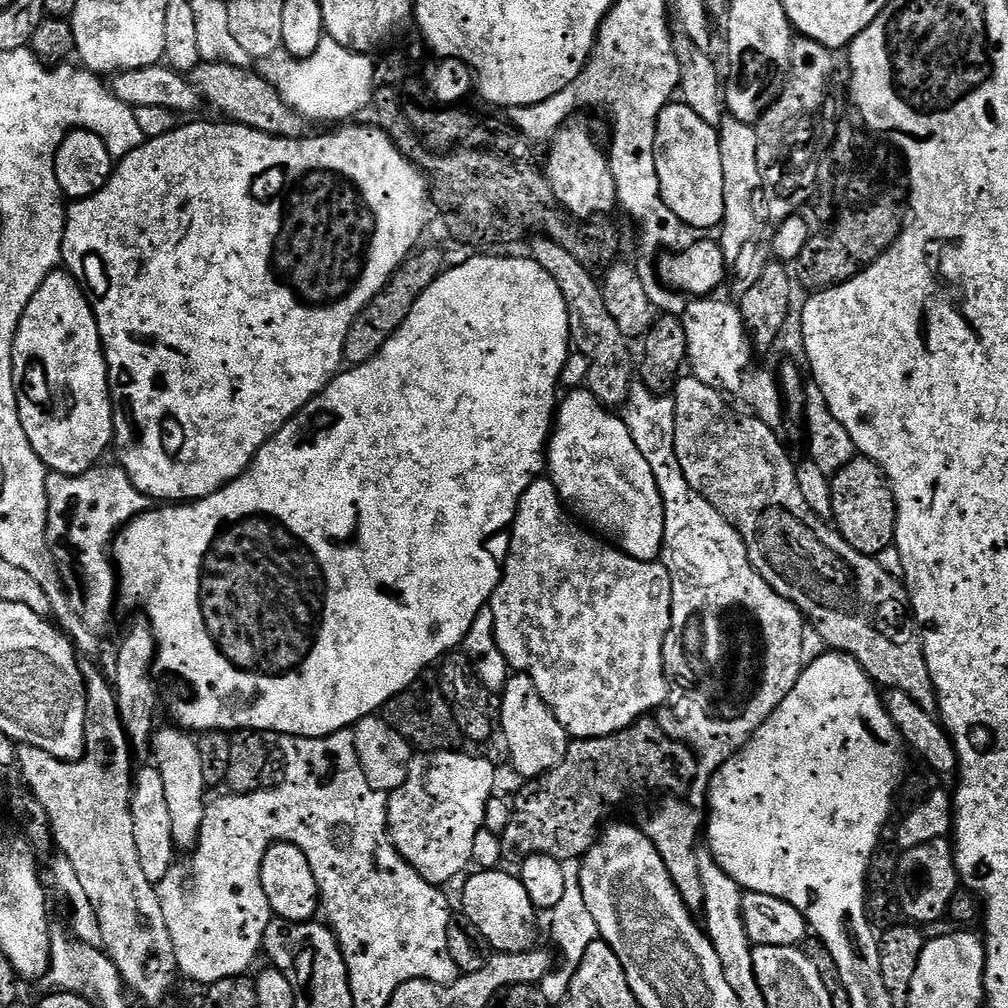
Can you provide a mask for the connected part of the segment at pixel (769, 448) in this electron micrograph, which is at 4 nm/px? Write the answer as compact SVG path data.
M684 374L676 382L674 393L676 404L676 441L674 442L674 450L678 454L678 466L682 466L682 474L686 478L686 482L690 482L693 490L703 500L710 502L712 509L718 514L722 514L722 518L726 518L726 522L730 522L730 526L734 526L734 530L748 548L748 557L754 566L754 570L758 570L758 574L762 574L762 578L766 583L783 600L789 600L803 614L805 621L810 625L811 631L813 628L828 643L827 647L831 651L843 652L845 656L853 656L862 666L864 673L872 679L872 683L881 689L891 690L897 688L902 690L902 694L910 694L910 698L914 698L914 702L918 702L918 706L922 706L922 710L935 713L937 711L936 688L932 685L930 670L924 661L924 644L920 641L920 629L917 628L915 619L910 611L907 587L899 579L886 574L876 559L854 550L854 546L846 543L831 523L820 520L814 514L814 510L810 510L810 506L806 506L806 498L802 498L802 490L798 490L796 464L794 460L788 457L788 452L784 449L783 442L776 437L778 435L777 429L772 428L766 422L757 420L755 415L748 414L748 416L743 416L742 413L735 412L723 398L725 399L717 389L706 386L697 376Z

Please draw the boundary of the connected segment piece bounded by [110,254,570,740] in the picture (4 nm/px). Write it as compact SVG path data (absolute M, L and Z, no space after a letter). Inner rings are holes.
M472 254L472 257L470 257L470 258L469 258L469 260L468 260L468 261L466 261L466 262L465 262L465 264L460 264L460 265L458 265L458 266L457 266L457 268L452 268L452 267L449 267L449 268L448 268L448 269L447 269L447 270L445 270L445 271L443 271L443 272L441 272L441 274L440 274L440 276L439 276L439 277L438 277L438 279L436 279L436 281L435 281L435 282L434 282L434 283L432 283L432 284L431 284L431 285L430 285L430 286L429 286L429 287L428 287L428 289L427 289L427 290L426 290L426 294L422 294L422 298L418 298L418 302L417 302L417 303L416 303L416 305L415 305L415 306L414 306L414 310L410 310L410 314L409 314L409 315L408 315L408 317L407 317L407 318L406 318L406 322L402 322L402 326L398 326L398 330L397 330L397 331L396 331L396 333L394 333L394 335L392 335L392 337L390 337L390 338L389 338L389 339L388 339L388 340L387 340L387 341L386 341L386 343L384 343L384 345L383 345L383 346L382 346L382 350L381 350L381 351L380 351L380 353L379 353L379 354L377 354L377 356L375 356L375 357L374 357L374 358L370 358L370 359L369 359L369 360L367 360L367 361L366 361L366 362L365 362L365 364L358 364L358 365L355 365L355 366L352 366L352 367L349 367L349 368L348 368L348 369L347 369L347 370L348 370L348 371L349 371L349 372L347 372L347 370L344 370L344 371L341 371L341 372L340 372L340 373L339 373L339 374L338 374L338 375L336 375L336 376L335 376L335 377L334 377L334 378L333 378L333 379L332 379L332 381L331 381L331 382L329 382L329 383L328 383L328 385L327 385L327 386L326 386L326 387L324 387L324 391L323 391L323 392L319 392L319 393L318 393L318 395L317 395L317 396L315 396L315 397L314 397L314 399L313 399L313 400L312 400L312 401L311 401L311 402L310 402L310 403L309 403L309 404L308 404L308 405L307 405L307 406L305 406L305 408L304 408L304 409L303 409L303 410L301 410L301 412L299 412L299 413L298 413L298 414L297 414L297 415L296 415L296 416L294 416L294 417L292 417L292 419L291 419L291 420L289 420L289 421L288 421L288 423L286 423L286 424L283 424L283 426L281 426L281 427L280 427L280 428L279 428L279 429L278 429L278 430L277 430L277 432L275 432L275 434L273 434L273 435L272 435L272 437L270 437L270 438L269 438L269 439L268 439L268 441L267 441L267 442L266 442L266 443L264 443L264 444L263 444L263 446L262 446L262 447L260 447L260 449L259 449L259 450L258 450L258 454L257 454L257 455L256 455L256 456L255 456L255 457L254 457L254 458L253 458L253 460L252 460L252 461L251 461L251 462L250 462L250 466L249 466L249 467L248 467L248 469L246 469L246 470L245 470L245 471L244 471L244 472L243 472L243 473L242 473L242 475L240 475L240 476L239 476L239 477L238 477L238 478L237 478L237 480L232 480L232 481L230 481L230 483L228 483L228 485L227 485L227 486L226 486L226 487L225 487L225 488L220 488L220 489L219 489L219 490L217 490L217 492L215 492L215 493L214 493L214 494L210 494L210 495L209 495L209 496L207 496L207 497L206 497L206 499L204 499L204 500L194 500L194 501L191 501L191 502L176 502L176 503L173 503L173 504L172 504L172 505L171 505L171 506L156 506L156 509L155 509L155 507L153 507L153 508L152 508L152 509L151 509L151 510L147 510L147 511L144 511L144 512L143 512L143 513L141 513L141 515L140 515L140 516L136 516L136 517L134 517L134 518L132 518L132 520L131 520L131 521L129 521L129 523L128 523L128 524L127 524L127 525L125 525L125 526L124 526L124 527L123 527L123 528L121 528L121 529L120 529L120 531L119 531L119 533L118 533L118 535L117 535L117 536L116 536L116 537L115 537L115 540L114 540L114 543L113 543L113 544L112 544L112 545L111 545L111 548L110 548L110 552L111 552L111 555L112 555L112 552L113 552L113 554L114 554L114 555L116 555L116 568L117 568L117 570L118 570L118 571L120 571L120 596L121 596L121 598L122 598L122 599L124 599L124 600L125 600L125 602L126 602L126 603L128 603L128 604L141 604L141 606L142 606L142 607L144 607L144 610L142 610L142 612L143 612L143 615L144 615L144 616L145 616L145 617L147 617L147 619L148 619L148 621L149 621L149 623L150 623L150 624L151 624L151 626L152 626L152 632L153 632L153 634L154 634L154 636L155 636L155 637L156 637L156 656L155 656L155 663L154 663L154 672L155 672L155 675L156 675L156 676L157 676L157 677L159 677L159 679L160 679L160 680L161 680L161 678L162 678L162 679L164 679L164 684L163 684L163 682L162 682L162 688L163 688L163 691L164 691L164 692L165 692L165 693L166 693L166 691L168 691L168 712L169 712L169 714L170 714L170 715L172 715L172 716L173 716L173 718L174 718L174 719L176 719L176 720L177 720L177 721L176 721L176 720L173 720L173 721L175 721L175 723L176 723L176 724L177 724L177 725L179 725L179 727L180 727L180 728L181 728L181 729L184 729L184 730L187 730L187 731L188 731L188 732L189 732L189 733L192 733L192 734L203 734L203 733L206 733L206 732L218 732L218 731L221 731L221 730L223 730L223 731L225 731L225 732L227 732L227 733L229 733L229 734L232 734L232 733L235 733L235 732L236 732L236 731L237 731L237 730L251 730L251 731L254 731L254 732L259 732L259 733L261 733L261 734L268 734L268 733L267 733L267 732L280 732L280 733L279 733L279 735L280 735L280 736L281 736L281 737L285 737L285 736L305 736L305 737L306 737L306 738L310 738L310 739L311 739L311 740L313 740L313 739L314 739L314 738L318 738L318 737L319 737L319 736L329 736L329 735L330 735L330 734L334 734L334 733L335 733L335 732L342 732L342 731L345 731L345 730L348 730L348 729L351 729L351 728L352 728L352 727L353 727L353 726L354 726L354 725L356 725L356 723L358 723L358 721L360 721L360 720L365 720L365 719L366 719L366 717L367 717L367 716L370 716L370 715L373 715L373 714L376 714L376 713L379 713L379 712L380 712L380 711L381 711L381 709L383 709L383 707L384 707L384 705L385 705L385 704L387 704L387 703L388 703L388 701L389 701L389 700L391 700L391 699L392 699L392 697L394 697L394 696L397 696L397 695L398 695L398 694L399 694L399 693L400 693L400 692L401 692L401 691L402 691L402 690L406 690L406 689L407 689L407 688L409 688L409 686L410 686L410 685L412 685L412 684L413 684L413 682L414 682L414 681L416 681L416 680L419 680L419 679L421 679L421 677L423 677L423 676L424 676L424 675L425 675L425 673L427 673L427 672L424 672L424 671L426 671L426 670L427 670L427 668L428 668L428 667L430 667L430 666L431 666L431 664L432 664L432 663L434 663L434 664L433 664L433 665L435 665L435 664L436 664L436 663L437 663L437 661L439 661L439 660L440 660L440 659L441 659L441 658L443 658L443 657L445 657L445 656L447 656L447 655L448 655L448 653L449 653L449 652L451 652L451 651L453 651L453 650L456 650L456 649L459 649L459 648L460 648L460 647L461 647L461 645L463 645L463 643L464 643L464 639L465 639L465 638L466 638L466 634L467 634L467 633L468 633L468 631L469 631L469 630L470 630L470 626L474 626L474 618L478 618L478 614L479 614L479 613L480 613L480 612L481 612L481 611L482 611L482 610L483 610L483 609L484 609L484 608L486 608L486 607L489 607L489 604L490 604L490 601L491 601L491 599L492 599L492 592L493 592L493 590L495 590L495 589L496 589L496 587L498 587L498 586L499 586L499 585L500 585L500 574L501 574L501 571L502 571L502 564L501 564L501 561L500 561L500 560L499 560L499 559L498 559L498 556L497 556L497 560L496 560L496 556L495 556L495 554L494 554L494 553L492 553L492 552L491 552L491 550L490 550L490 549L488 549L488 543L490 543L490 542L491 542L491 540L492 540L492 536L496 536L496 535L498 535L498 534L499 534L499 532L500 532L500 528L504 528L504 529L507 529L507 528L508 528L508 527L509 527L509 524L510 524L510 522L511 522L511 521L513 521L513 520L515 520L515 518L516 518L516 505L517 505L517 504L519 504L519 503L520 503L520 499L521 499L521 498L522 498L522 494L526 494L526 490L527 490L527 489L528 489L528 488L529 488L529 487L530 487L530 485L532 485L532 484L533 484L533 483L534 483L534 482L535 482L535 481L536 481L536 480L537 480L537 479L538 479L538 477L539 477L539 476L540 476L540 475L541 475L541 473L543 473L543 472L544 472L544 471L545 471L545 468L546 468L546 456L545 456L545 452L546 452L546 449L547 449L547 446L548 446L548 437L549 437L549 436L551 436L551 435L552 435L552 426L553 426L553 423L554 423L554 417L555 417L555 414L556 414L556 410L557 410L557 407L558 407L558 395L557 395L557 396L556 396L556 392L557 392L557 393L558 393L558 389L559 389L559 388L560 388L560 382L559 382L559 375L560 375L560 374L562 374L562 370L563 370L563 366L564 366L564 364L565 364L565 363L566 363L566 361L567 361L567 358L568 358L568 356L569 356L569 353L570 353L570 337L569 337L569 334L568 334L568 311L567 311L567 310L566 310L566 298L562 298L562 290L558 290L558 282L554 282L554 278L550 278L550 274L546 274L546 270L542 270L542 266L538 266L538 262L537 262L537 261L536 261L536 260L533 260L533 259L531 259L531 258L525 258L525 260L523 260L523 258L522 258L522 257L520 257L520 256L492 256L492 255L496 255L496 254ZM316 564L317 564L317 566L318 566L318 567L320 567L320 576L321 576L321 578L322 578L322 579L324 579L324 613L322 613L322 614L321 614L321 616L320 616L320 625L318 625L318 626L317 626L317 628L316 628Z

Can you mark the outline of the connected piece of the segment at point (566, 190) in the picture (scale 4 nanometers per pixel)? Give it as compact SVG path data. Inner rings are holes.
M569 122L551 137L548 148L548 184L556 195L556 203L569 214L582 220L604 218L608 211L617 207L616 183L608 165L607 151L596 145L594 137L584 124Z

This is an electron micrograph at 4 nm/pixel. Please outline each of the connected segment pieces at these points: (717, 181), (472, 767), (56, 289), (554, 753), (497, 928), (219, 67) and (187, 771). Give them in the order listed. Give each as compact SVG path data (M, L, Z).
M683 102L663 108L654 140L655 165L663 201L689 229L715 229L723 223L722 156L719 131Z
M460 751L438 752L434 759L413 759L406 782L388 796L388 832L392 835L393 846L407 864L420 871L426 882L437 886L450 883L464 867L472 864L474 838L484 827L486 802L497 791L495 766L480 756L467 756Z
M57 270L52 272L46 278L46 282L42 282L42 286L38 286L38 294L34 294L34 298L30 298L14 338L12 373L14 374L16 397L18 398L18 414L22 418L22 426L26 430L26 438L30 438L30 446L34 446L34 454L38 454L38 458L42 458L45 468L53 472L61 472L63 475L76 476L95 468L105 459L103 458L104 451L107 448L109 451L114 444L114 401L108 382L108 364L104 361L104 347L100 341L98 322L94 318L88 297L84 295L84 290L81 288L80 283L73 276L69 276L67 271Z
M527 674L509 675L506 686L498 700L498 728L504 731L504 736L508 739L508 756L512 759L512 768L518 775L524 776L525 781L536 780L544 776L550 770L554 770L565 758L566 750L570 743L568 731L554 718L550 706L538 694L538 686Z
M476 870L464 884L464 893L460 896L462 914L482 930L482 938L486 938L489 949L498 952L526 952L533 947L536 940L536 916L538 909L530 902L530 894L526 894L526 886L522 886L519 875L512 876L505 870Z
M202 62L190 73L190 79L192 85L198 90L201 101L207 105L208 103L213 104L224 115L221 117L227 118L233 124L241 124L247 128L258 130L262 134L270 134L278 138L290 138L291 140L299 140L301 136L305 135L306 121L304 117L299 116L290 106L286 106L286 102L282 102L278 90L274 90L274 86L270 86L270 82L266 82L266 78L260 75L259 71L252 68Z
M179 727L164 728L151 739L151 755L156 758L155 767L162 778L166 790L166 806L170 806L170 822L174 830L174 842L177 849L195 849L200 836L200 827L204 817L206 785L202 778L202 754L198 754L196 740L187 731Z

